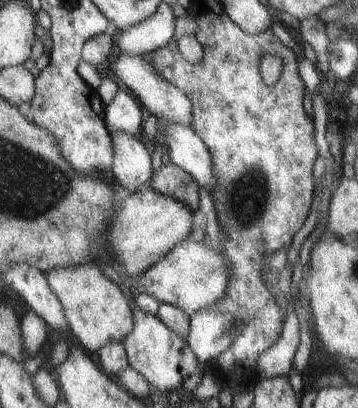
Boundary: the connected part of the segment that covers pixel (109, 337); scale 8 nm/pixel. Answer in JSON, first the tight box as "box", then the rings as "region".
{"box":[46,263,135,356],"region":[[[89,263],[80,267],[60,268],[46,274],[64,306],[72,333],[88,352],[97,356],[102,348],[114,341],[124,342],[134,331],[135,314],[128,298],[98,265]]]}

